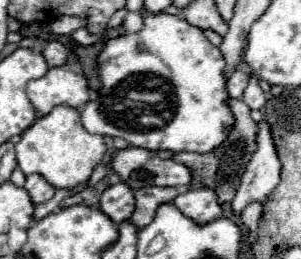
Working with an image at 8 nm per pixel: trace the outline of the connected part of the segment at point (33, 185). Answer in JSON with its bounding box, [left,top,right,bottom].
[25,176,55,206]

